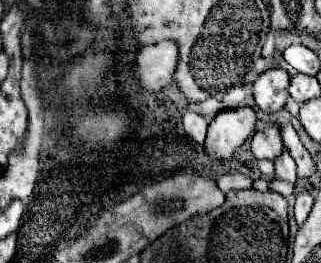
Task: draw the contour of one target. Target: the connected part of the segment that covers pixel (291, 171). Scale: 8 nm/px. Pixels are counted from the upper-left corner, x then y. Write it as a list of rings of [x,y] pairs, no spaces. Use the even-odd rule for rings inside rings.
[[[283,148],[281,156],[275,158],[275,172],[277,172],[279,180],[289,180],[289,182],[297,180],[297,166],[287,148]]]

